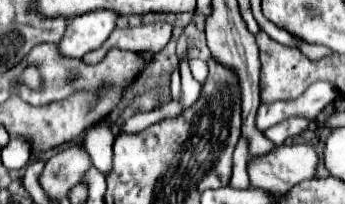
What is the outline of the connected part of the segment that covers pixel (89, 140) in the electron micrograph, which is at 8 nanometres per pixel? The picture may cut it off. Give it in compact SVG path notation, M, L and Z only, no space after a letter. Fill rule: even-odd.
M106 119L104 123L92 125L86 133L84 139L78 145L84 145L84 151L88 151L92 165L100 169L102 173L108 173L112 167L112 121Z

